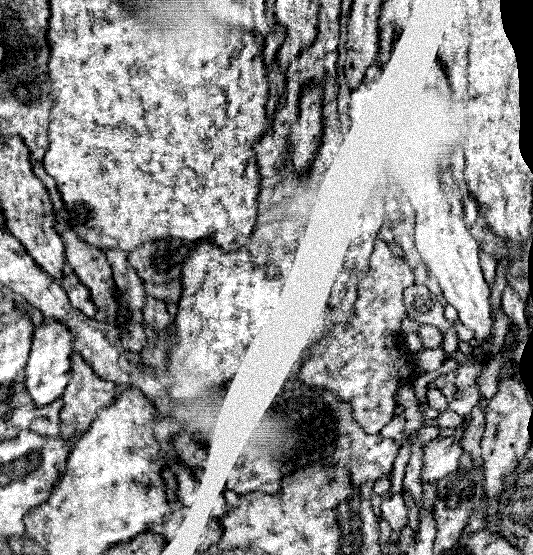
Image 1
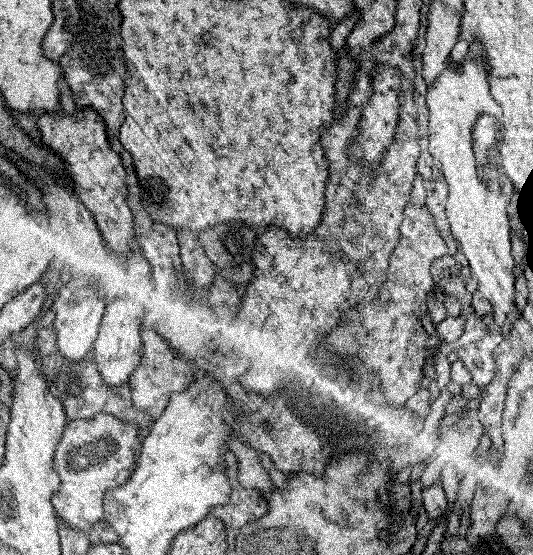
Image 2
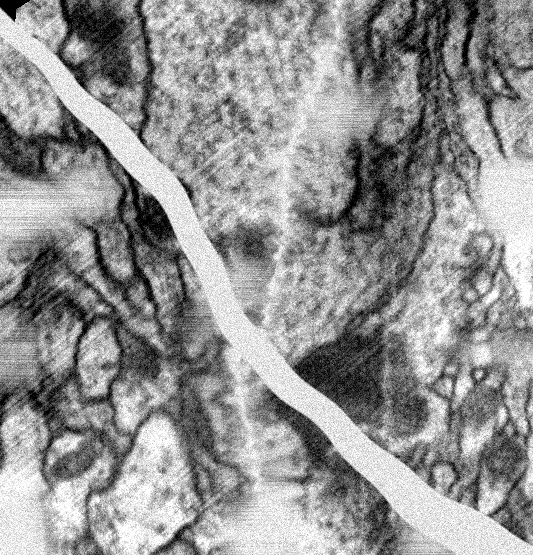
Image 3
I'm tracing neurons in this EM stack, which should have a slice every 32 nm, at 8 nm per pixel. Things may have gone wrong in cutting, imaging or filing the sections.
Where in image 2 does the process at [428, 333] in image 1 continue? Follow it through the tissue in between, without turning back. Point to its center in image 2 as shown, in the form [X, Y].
[452, 305]

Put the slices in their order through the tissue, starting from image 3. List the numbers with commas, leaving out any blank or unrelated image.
3, 2, 1

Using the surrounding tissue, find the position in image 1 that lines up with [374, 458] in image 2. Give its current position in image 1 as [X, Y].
[333, 479]

